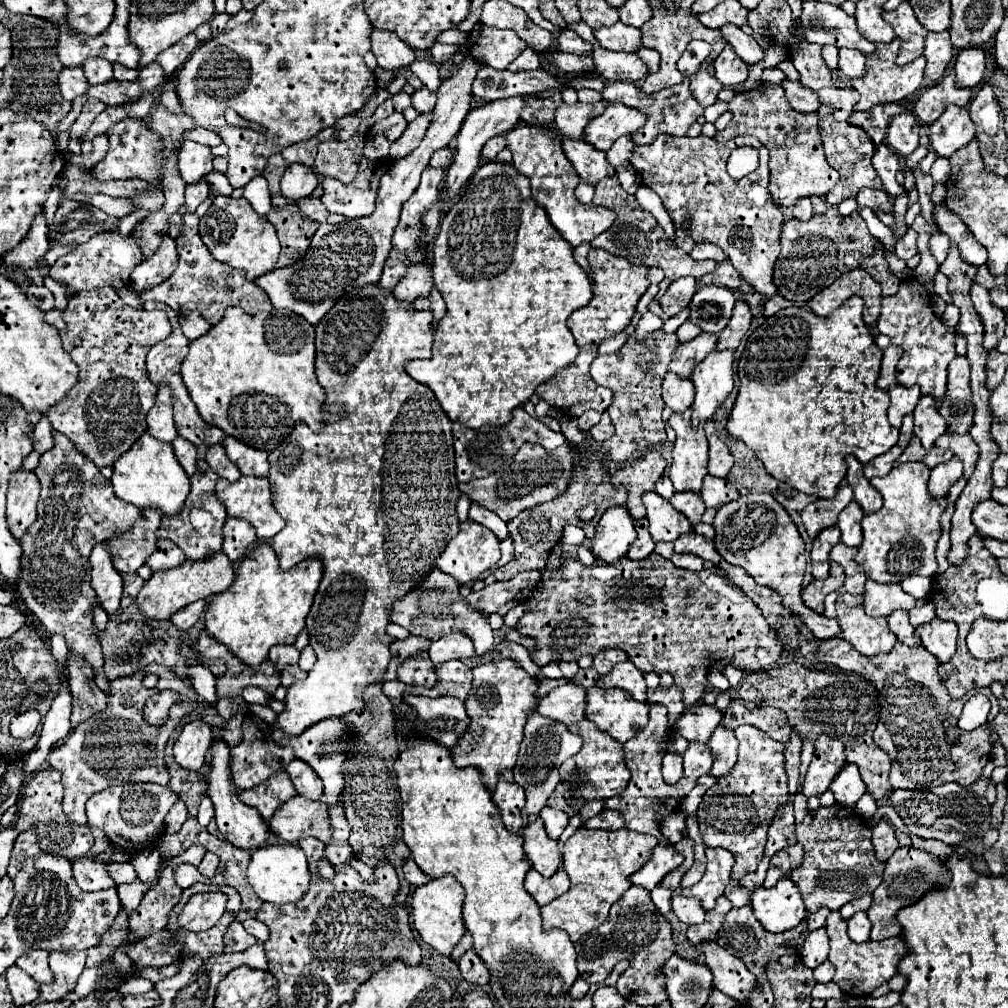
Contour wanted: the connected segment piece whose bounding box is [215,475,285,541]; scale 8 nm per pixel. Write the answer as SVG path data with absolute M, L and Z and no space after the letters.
M241 475L235 483L231 483L227 479L219 479L215 491L217 491L221 503L225 505L227 513L231 517L245 519L255 527L259 541L273 539L273 535L277 535L285 527L285 521L281 519L281 515L275 511L275 507L271 503L271 491L269 491L269 479L267 477L245 477L245 475Z

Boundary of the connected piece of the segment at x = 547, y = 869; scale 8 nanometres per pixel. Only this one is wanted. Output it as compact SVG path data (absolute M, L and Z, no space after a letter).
M539 815L529 817L527 827L521 829L521 837L525 839L525 853L527 859L533 863L543 877L555 875L561 865L561 851L555 839L549 839L543 827L543 819Z

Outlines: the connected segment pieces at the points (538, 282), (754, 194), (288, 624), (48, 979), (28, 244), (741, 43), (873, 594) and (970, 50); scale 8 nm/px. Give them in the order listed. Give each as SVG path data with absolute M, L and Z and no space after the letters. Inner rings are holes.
M489 161L475 171L475 175L469 179L467 187L463 189L459 201L443 217L439 235L435 237L435 243L433 243L433 273L435 273L435 287L441 291L441 295L447 303L447 313L435 327L435 343L433 343L431 359L421 361L421 367L411 367L411 361L407 361L405 371L409 377L427 385L435 393L435 397L439 399L443 411L447 413L447 417L451 421L459 421L469 429L479 429L481 425L487 425L487 423L491 423L495 427L507 425L513 417L513 409L527 403L529 397L535 393L537 385L551 379L551 375L555 375L559 369L567 367L567 363L571 363L575 359L577 345L573 341L571 331L567 329L567 317L575 309L581 309L583 305L587 305L591 301L593 291L591 291L589 277L573 259L573 247L559 235L559 231L555 231L555 227L547 219L547 213L541 207L537 207L537 203L531 199L531 187L527 183L527 177L519 175L511 167L511 163L497 163L497 161Z
M659 135L659 139L655 139L651 145L635 147L631 165L639 173L641 183L661 197L677 227L685 227L697 243L709 241L721 247L739 275L757 293L771 297L775 295L771 271L775 267L775 259L779 257L779 231L785 219L767 191L767 159L769 151L755 137L735 137L727 143L719 143L705 135ZM739 145L751 145L759 151L759 167L747 177L735 181L727 175L725 161Z
M261 543L239 563L233 585L209 599L205 631L219 643L223 641L249 667L259 667L267 659L267 653L273 645L295 643L297 635L305 627L305 617L311 609L321 577L321 559L311 557L297 563L289 571L283 571L273 547Z
M29 951L27 955L17 959L17 967L35 977L37 983L53 983L53 973L49 969L47 957L49 957L47 951Z
M41 211L39 215L35 215L29 233L25 235L23 243L8 251L3 262L10 265L19 265L14 270L14 281L18 284L27 280L26 273L31 269L39 269L41 275L49 273L49 267L39 265L41 257L49 251L49 243L47 243L47 219L45 219L45 211Z
M723 25L721 35L727 39L727 43L733 47L733 51L747 63L747 65L755 65L763 59L765 51L761 51L761 47L757 45L757 41L749 35L745 35L737 25Z
M867 579L863 607L869 617L889 617L895 609L909 611L915 603L915 597L907 595L901 585L879 585L873 579Z
M967 47L959 51L955 59L957 87L977 87L985 75L985 53L977 47Z

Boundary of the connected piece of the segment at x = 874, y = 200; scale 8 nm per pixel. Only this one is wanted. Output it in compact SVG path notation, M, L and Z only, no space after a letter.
M862 189L857 195L857 203L859 207L869 207L873 210L882 209L887 213L891 213L892 210L889 195L885 191L881 191L881 189Z

